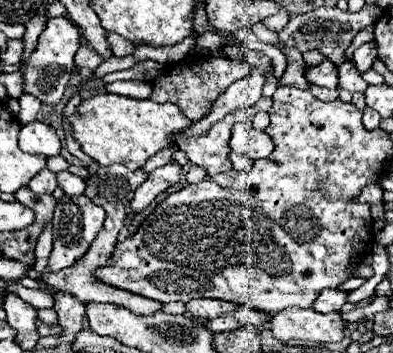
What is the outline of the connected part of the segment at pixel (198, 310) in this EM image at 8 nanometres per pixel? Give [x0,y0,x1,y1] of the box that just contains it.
[187,299,237,321]

